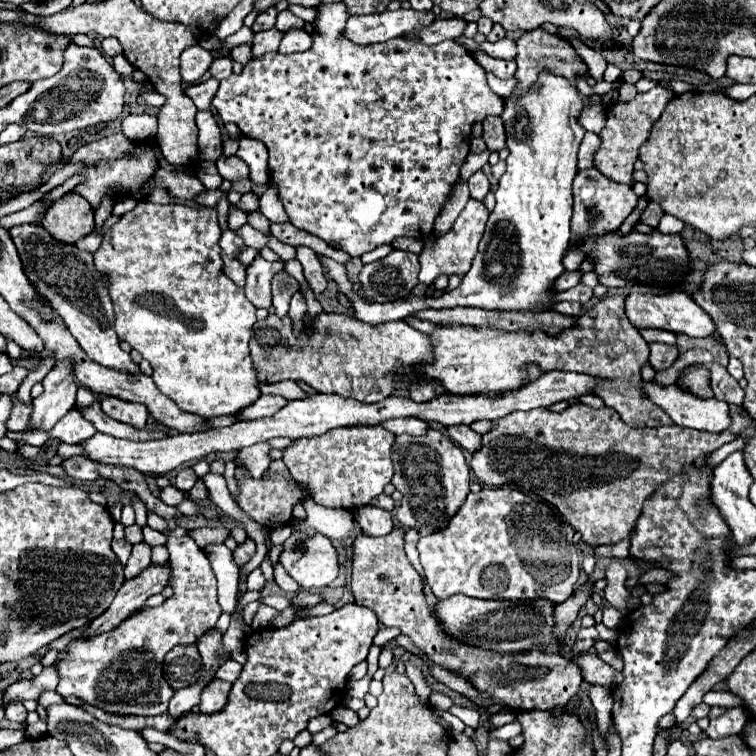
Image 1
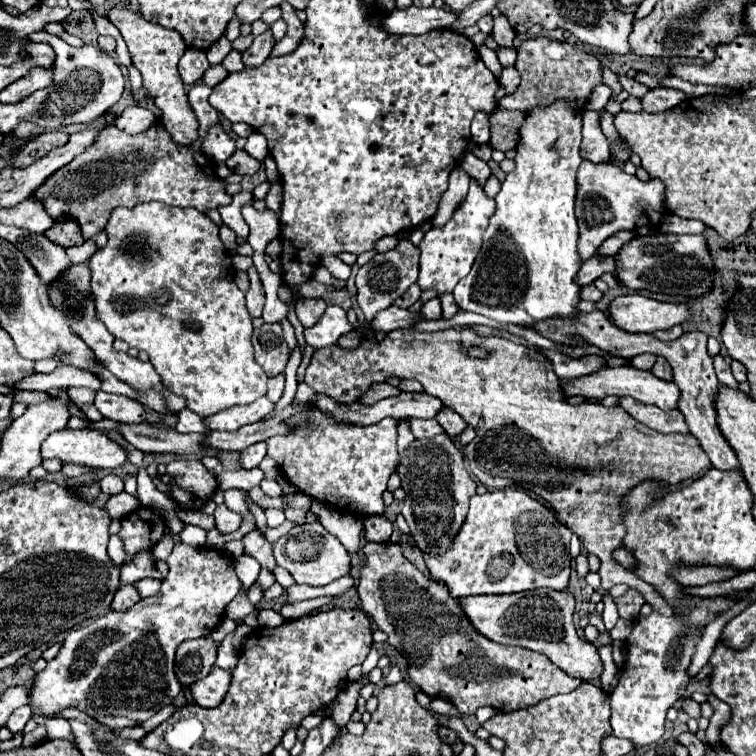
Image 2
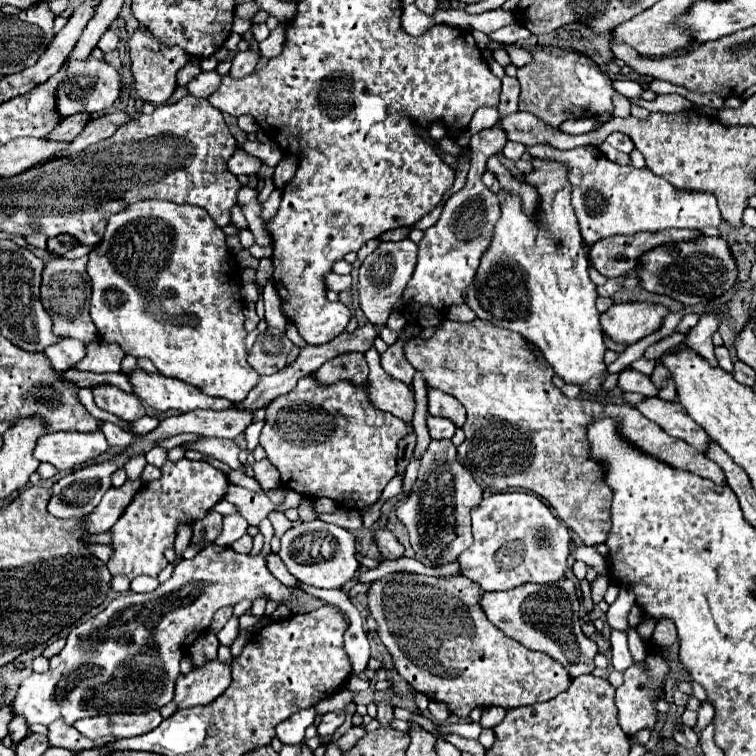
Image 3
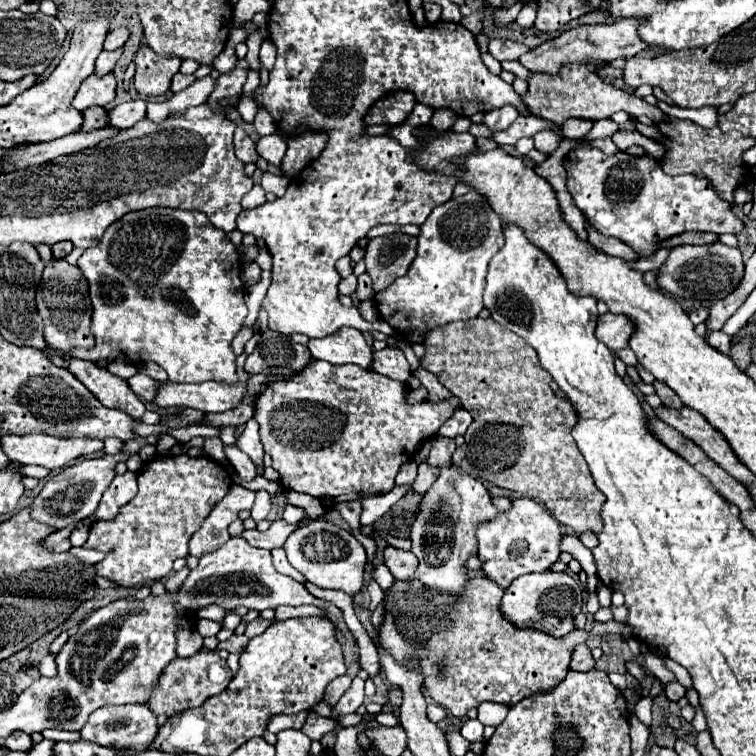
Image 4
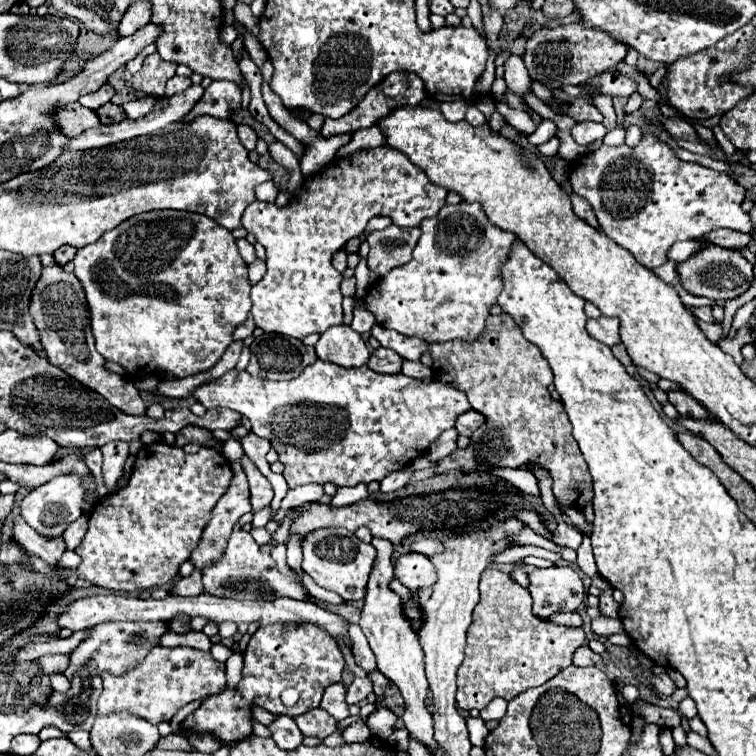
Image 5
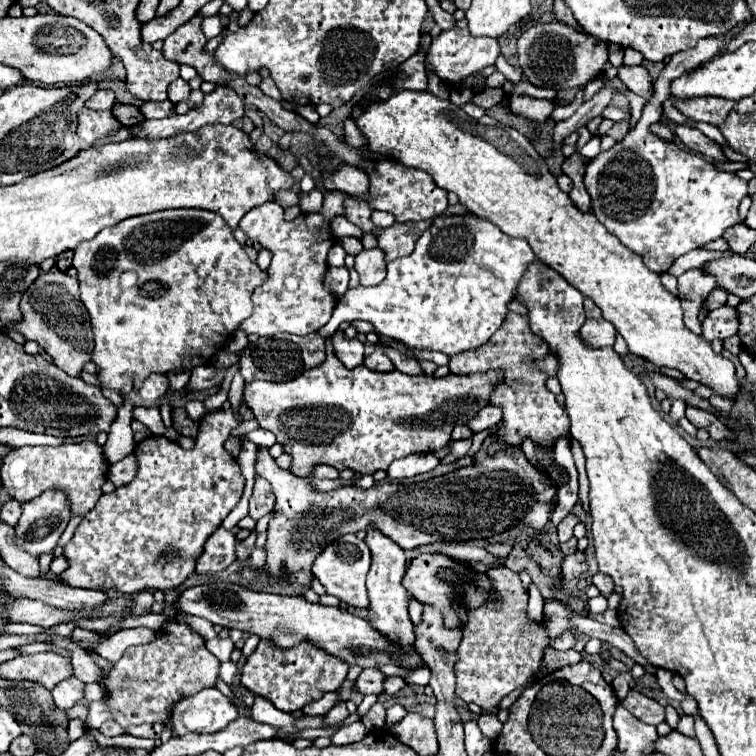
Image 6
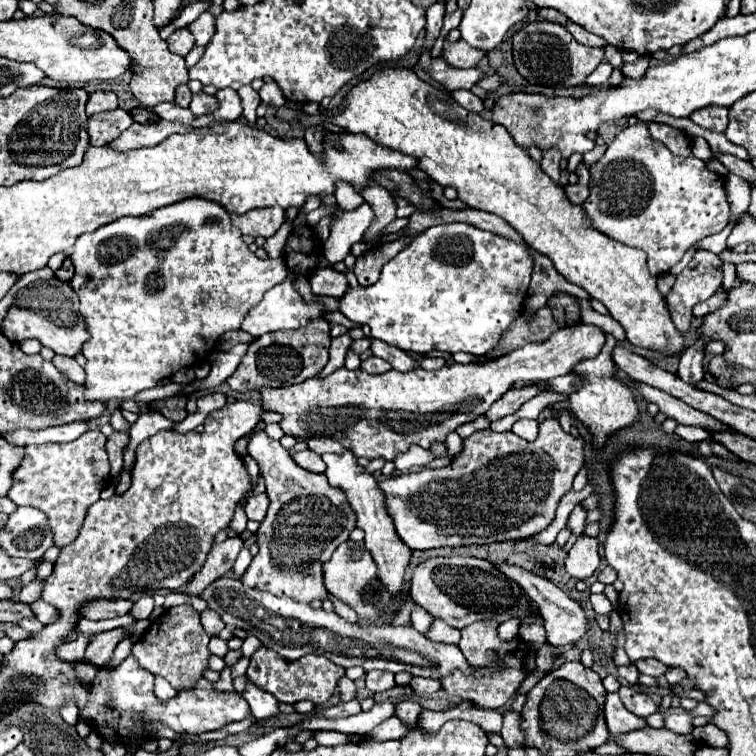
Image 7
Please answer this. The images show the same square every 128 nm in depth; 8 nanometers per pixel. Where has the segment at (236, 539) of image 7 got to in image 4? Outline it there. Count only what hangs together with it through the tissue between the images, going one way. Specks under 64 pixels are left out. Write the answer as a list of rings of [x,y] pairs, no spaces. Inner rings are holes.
[[[232,484],[230,492],[212,508],[210,516],[204,520],[204,524],[196,530],[196,534],[190,540],[190,554],[192,556],[204,556],[208,552],[214,552],[220,548],[230,536],[228,526],[238,518],[238,510],[252,508],[254,504],[254,492]]]

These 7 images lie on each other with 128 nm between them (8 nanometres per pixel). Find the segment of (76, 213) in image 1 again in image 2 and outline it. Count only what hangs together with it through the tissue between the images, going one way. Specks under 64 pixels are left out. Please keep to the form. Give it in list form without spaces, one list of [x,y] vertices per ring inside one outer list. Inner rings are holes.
[[[62,216],[62,220],[54,222],[54,226],[50,230],[44,232],[52,242],[70,248],[70,246],[78,246],[84,244],[84,238],[80,234],[80,226],[76,224],[76,220],[72,216]]]

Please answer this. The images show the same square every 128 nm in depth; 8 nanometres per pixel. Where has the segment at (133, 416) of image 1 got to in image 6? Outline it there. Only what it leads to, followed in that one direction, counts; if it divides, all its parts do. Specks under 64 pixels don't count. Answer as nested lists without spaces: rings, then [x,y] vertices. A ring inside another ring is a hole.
[[[58,268],[40,274],[38,280],[24,292],[20,310],[24,320],[8,328],[22,332],[26,340],[38,342],[40,348],[52,358],[52,362],[68,376],[80,376],[84,364],[92,362],[94,338],[90,328],[90,316],[80,300],[78,280],[68,276],[66,272],[60,272]],[[122,396],[122,406],[118,408],[118,418],[112,424],[112,430],[108,434],[108,442],[104,446],[104,456],[110,464],[116,464],[118,460],[122,460],[126,454],[134,452],[134,432],[130,428],[132,422],[132,410],[134,404],[128,402],[128,396]]]

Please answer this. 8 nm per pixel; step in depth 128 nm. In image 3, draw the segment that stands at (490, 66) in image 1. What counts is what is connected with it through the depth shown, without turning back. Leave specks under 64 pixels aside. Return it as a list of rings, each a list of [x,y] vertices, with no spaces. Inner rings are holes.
[[[504,76],[504,78],[502,78],[500,104],[498,104],[500,116],[506,116],[506,114],[514,114],[514,112],[518,112],[518,96],[520,96],[520,82],[518,82],[518,78]]]

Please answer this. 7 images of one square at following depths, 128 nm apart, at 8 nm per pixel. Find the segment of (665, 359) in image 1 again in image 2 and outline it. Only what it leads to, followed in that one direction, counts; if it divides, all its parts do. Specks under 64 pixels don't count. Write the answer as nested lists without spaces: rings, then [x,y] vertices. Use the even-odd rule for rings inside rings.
[[[656,356],[656,364],[654,364],[654,368],[652,368],[652,372],[658,376],[658,378],[662,378],[662,380],[672,380],[672,368],[670,368],[670,364],[660,356]]]

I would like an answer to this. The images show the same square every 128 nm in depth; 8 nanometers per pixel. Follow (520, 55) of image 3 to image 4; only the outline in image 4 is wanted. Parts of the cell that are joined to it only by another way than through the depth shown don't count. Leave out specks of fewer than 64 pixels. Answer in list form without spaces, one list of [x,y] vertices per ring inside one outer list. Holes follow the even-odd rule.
[[[616,20],[612,24],[600,24],[600,26],[578,26],[574,30],[568,30],[564,34],[560,34],[558,38],[546,40],[538,48],[526,52],[524,56],[520,56],[520,62],[530,72],[556,74],[562,64],[570,64],[570,62],[588,64],[588,60],[594,58],[594,60],[610,64],[616,58],[632,58],[638,52],[642,52],[642,50],[648,48],[646,44],[642,44],[642,40],[640,40],[640,36],[636,32],[638,26],[640,24],[636,24],[636,20]]]

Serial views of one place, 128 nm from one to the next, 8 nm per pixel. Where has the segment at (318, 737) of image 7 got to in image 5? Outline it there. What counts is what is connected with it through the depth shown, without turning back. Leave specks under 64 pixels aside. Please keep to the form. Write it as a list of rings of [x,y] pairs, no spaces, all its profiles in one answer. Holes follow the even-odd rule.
[[[358,720],[358,722],[350,724],[342,734],[344,734],[344,740],[348,744],[360,744],[360,742],[368,742],[370,740],[370,730],[364,724],[364,720]]]

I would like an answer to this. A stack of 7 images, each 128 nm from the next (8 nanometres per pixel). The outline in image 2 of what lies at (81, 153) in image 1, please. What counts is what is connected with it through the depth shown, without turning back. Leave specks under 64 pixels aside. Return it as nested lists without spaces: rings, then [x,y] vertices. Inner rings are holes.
[[[204,82],[194,84],[188,92],[190,106],[200,120],[200,138],[194,144],[180,146],[178,150],[178,144],[172,142],[162,124],[154,124],[152,128],[136,136],[130,136],[116,126],[106,126],[90,148],[86,148],[70,164],[48,178],[48,182],[44,182],[34,196],[44,200],[44,206],[54,220],[60,220],[62,214],[72,214],[78,220],[82,236],[86,240],[104,230],[110,212],[118,206],[132,208],[140,202],[158,200],[170,206],[196,208],[200,212],[206,212],[210,208],[230,204],[232,196],[224,192],[226,182],[214,174],[214,162],[208,162],[208,158],[200,150],[200,142],[206,136],[208,128],[212,124],[218,124],[218,112],[208,102],[210,92],[212,88],[206,88]]]

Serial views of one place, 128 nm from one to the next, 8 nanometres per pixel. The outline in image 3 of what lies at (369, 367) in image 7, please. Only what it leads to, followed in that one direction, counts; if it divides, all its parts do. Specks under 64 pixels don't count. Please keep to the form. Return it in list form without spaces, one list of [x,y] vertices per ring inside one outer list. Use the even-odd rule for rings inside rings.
[[[402,332],[400,340],[392,346],[388,346],[388,350],[382,354],[382,368],[396,380],[404,382],[406,386],[412,384],[412,378],[414,378],[414,368],[408,364],[408,360],[404,358],[404,352],[402,352],[402,340],[408,338],[410,334],[408,332]]]

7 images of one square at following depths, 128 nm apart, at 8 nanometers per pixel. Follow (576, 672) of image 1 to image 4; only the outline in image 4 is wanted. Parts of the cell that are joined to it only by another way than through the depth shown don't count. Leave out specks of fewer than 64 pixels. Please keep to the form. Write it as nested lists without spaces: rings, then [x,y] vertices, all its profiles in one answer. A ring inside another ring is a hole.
[[[474,576],[460,600],[448,592],[432,592],[416,578],[402,586],[384,590],[380,644],[396,660],[420,660],[426,694],[456,718],[464,718],[470,708],[478,708],[486,700],[512,706],[532,694],[550,692],[568,674],[574,644],[588,638],[586,630],[574,630],[566,638],[518,630],[500,616],[498,606],[504,588],[484,576]],[[436,660],[444,660],[444,676],[436,672]]]

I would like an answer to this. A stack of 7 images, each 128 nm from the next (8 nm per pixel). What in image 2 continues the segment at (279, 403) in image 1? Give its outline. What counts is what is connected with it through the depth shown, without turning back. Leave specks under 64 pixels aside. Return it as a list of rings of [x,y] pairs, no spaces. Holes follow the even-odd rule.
[[[266,396],[254,400],[252,404],[246,406],[232,406],[228,410],[222,410],[214,416],[208,416],[204,422],[208,426],[208,430],[238,430],[244,424],[252,424],[258,422],[262,418],[266,418],[272,410],[276,408],[274,402],[270,402]]]

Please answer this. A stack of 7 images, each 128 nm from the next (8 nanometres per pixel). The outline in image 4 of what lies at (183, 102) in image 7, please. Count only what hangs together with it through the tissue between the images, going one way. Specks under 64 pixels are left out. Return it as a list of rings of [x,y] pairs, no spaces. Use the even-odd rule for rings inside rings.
[[[178,72],[178,74],[172,78],[172,86],[170,86],[170,90],[172,90],[172,92],[180,92],[180,90],[188,88],[194,80],[196,80],[194,74],[188,74],[188,76],[186,76],[186,74],[180,74],[180,72]]]

